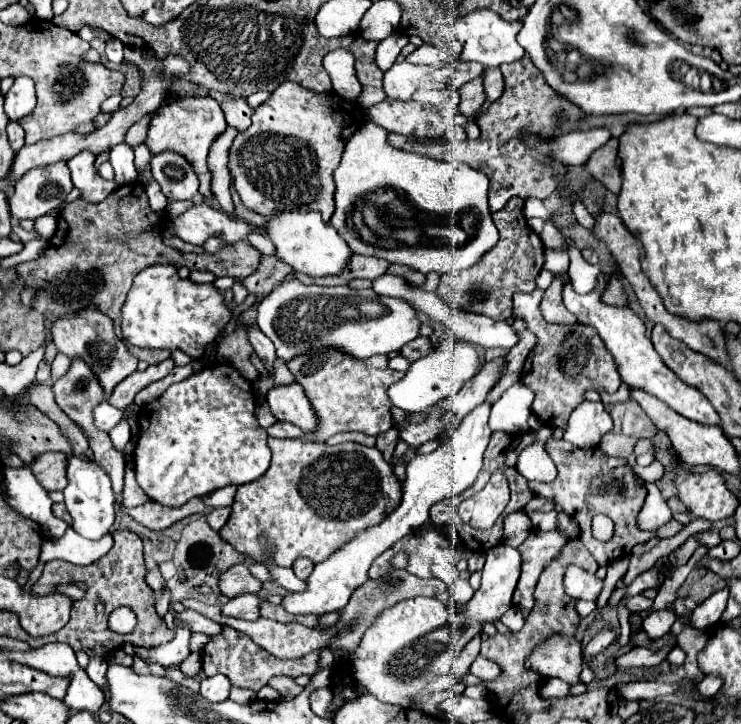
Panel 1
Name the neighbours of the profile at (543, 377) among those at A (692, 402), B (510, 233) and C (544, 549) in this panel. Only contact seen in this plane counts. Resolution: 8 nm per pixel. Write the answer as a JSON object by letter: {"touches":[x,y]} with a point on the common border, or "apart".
{"A":{"touches":[605,347]},"B":{"touches":[514,295]},"C":"apart"}

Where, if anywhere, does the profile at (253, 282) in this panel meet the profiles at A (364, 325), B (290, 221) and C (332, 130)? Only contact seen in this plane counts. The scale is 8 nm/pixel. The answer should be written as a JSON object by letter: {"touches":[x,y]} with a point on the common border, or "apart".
{"A":{"touches":[275,287]},"B":{"touches":[285,262]},"C":"apart"}

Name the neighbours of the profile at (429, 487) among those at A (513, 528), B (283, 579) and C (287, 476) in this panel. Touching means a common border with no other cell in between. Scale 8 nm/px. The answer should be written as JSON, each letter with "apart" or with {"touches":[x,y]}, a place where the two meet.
{"A":"apart","B":{"touches":[300,591]},"C":{"touches":[365,530]}}

